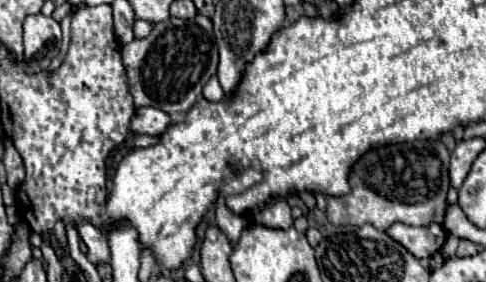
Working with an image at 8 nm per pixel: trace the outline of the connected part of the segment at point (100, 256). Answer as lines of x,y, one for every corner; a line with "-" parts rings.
81,222
79,224
79,236
87,246
87,260
91,264
95,264
95,266
107,264
109,246
107,246
107,238
101,234
101,230
91,226
91,224
87,224
87,222

